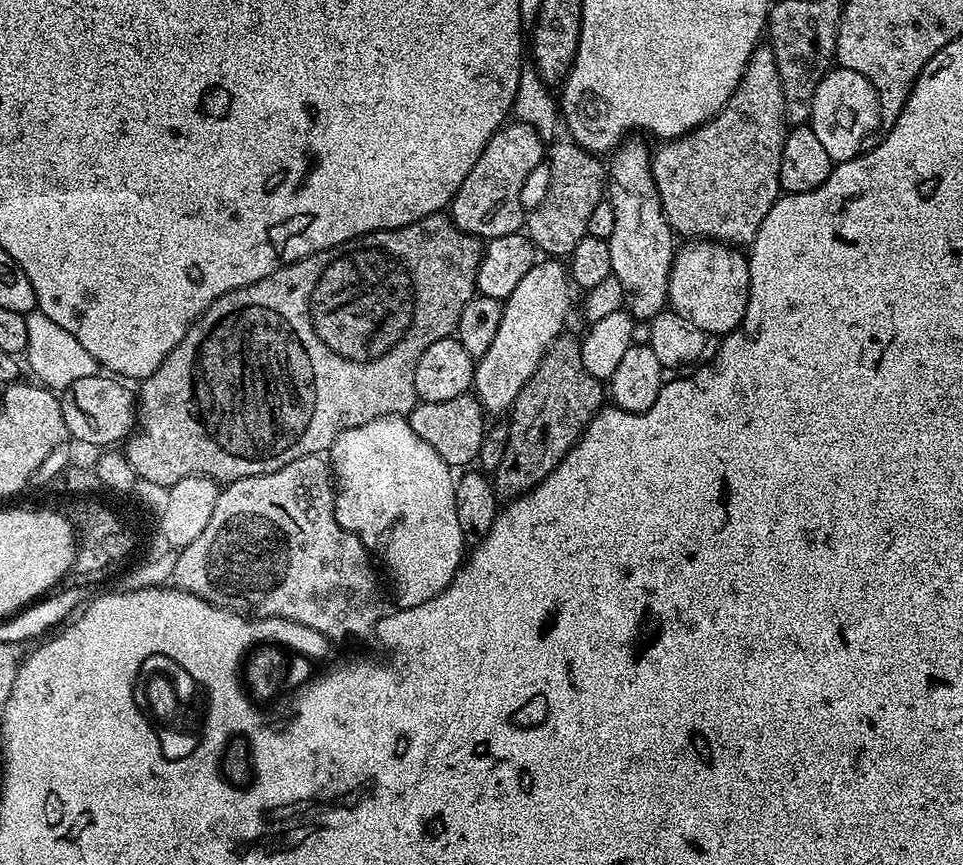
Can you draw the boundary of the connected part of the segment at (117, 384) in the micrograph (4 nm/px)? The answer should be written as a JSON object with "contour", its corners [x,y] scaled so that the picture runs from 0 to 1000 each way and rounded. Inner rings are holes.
{"contour":[[[101,432],[93,437],[81,437],[73,447],[65,450],[62,458],[64,483],[69,483],[69,497],[76,510],[87,513],[120,516],[132,510],[141,492],[142,459],[128,438],[115,432]]]}

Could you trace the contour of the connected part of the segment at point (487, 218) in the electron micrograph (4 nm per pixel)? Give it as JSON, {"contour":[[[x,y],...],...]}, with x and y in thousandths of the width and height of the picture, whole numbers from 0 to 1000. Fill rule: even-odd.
{"contour":[[[524,142],[522,148],[505,164],[501,183],[492,187],[484,210],[476,215],[467,237],[467,249],[474,260],[484,271],[506,280],[513,275],[540,268],[546,259],[546,240],[540,237],[540,221],[552,203],[557,193],[562,193],[567,180],[567,166],[548,143]]]}

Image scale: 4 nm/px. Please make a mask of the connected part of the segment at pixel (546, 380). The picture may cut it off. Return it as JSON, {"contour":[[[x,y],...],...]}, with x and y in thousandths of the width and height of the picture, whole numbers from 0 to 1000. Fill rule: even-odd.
{"contour":[[[582,387],[569,402],[569,408],[563,414],[559,428],[555,428],[550,442],[546,442],[546,446],[542,446],[542,451],[538,451],[538,460],[534,460],[532,471],[526,477],[525,525],[521,525],[521,539],[517,539],[517,543],[513,548],[515,572],[524,579],[535,578],[545,569],[558,564],[590,528],[590,521],[601,511],[619,477],[628,471],[628,445],[605,425],[604,409],[602,408],[603,394],[599,390],[590,387]]]}

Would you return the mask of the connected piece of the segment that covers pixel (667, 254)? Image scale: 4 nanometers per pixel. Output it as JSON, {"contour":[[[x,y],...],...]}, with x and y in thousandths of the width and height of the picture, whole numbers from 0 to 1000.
{"contour":[[[652,160],[634,177],[636,191],[629,194],[633,205],[633,230],[638,238],[638,271],[630,277],[633,284],[636,318],[646,326],[648,356],[661,371],[676,371],[691,360],[694,351],[694,327],[698,301],[704,286],[700,269],[683,229],[677,205],[678,177],[665,162]]]}

